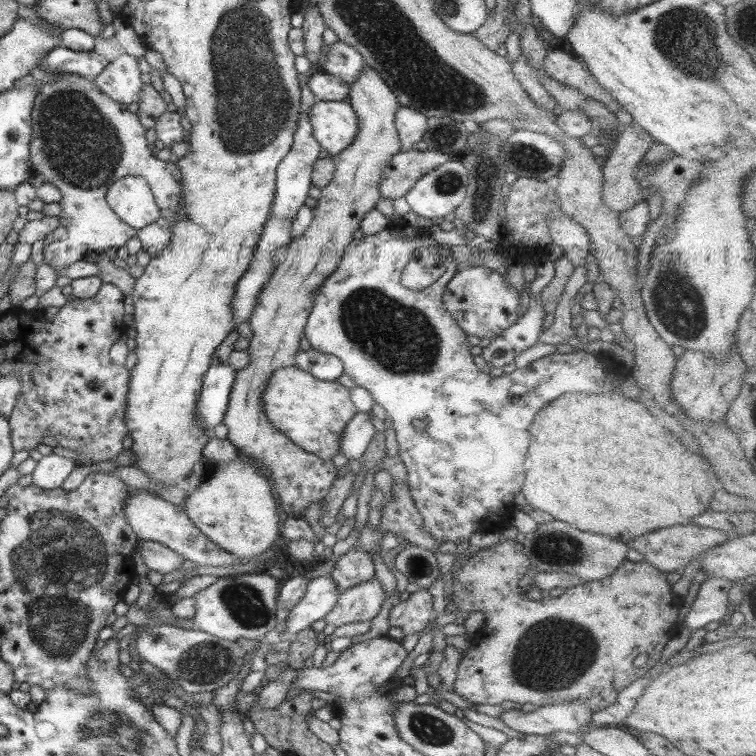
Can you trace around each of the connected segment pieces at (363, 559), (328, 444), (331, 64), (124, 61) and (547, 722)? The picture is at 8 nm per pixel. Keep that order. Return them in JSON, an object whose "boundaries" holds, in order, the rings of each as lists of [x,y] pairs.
{"boundaries":[[[[354,547],[343,554],[336,562],[329,577],[345,591],[360,582],[372,580],[374,575],[374,562],[370,552],[363,548]]],[[[296,365],[276,369],[264,391],[267,420],[304,451],[330,459],[340,453],[342,433],[358,413],[350,400],[350,390],[341,380],[323,381]]],[[[336,41],[330,48],[325,47],[326,61],[320,64],[321,71],[336,76],[346,84],[356,82],[366,65],[362,55],[348,43]]],[[[126,53],[110,61],[92,81],[112,100],[126,105],[138,102],[144,87],[136,57]]],[[[565,703],[538,707],[532,712],[508,707],[499,718],[524,735],[550,736],[557,730],[579,734],[590,724],[593,713],[583,703]]]]}

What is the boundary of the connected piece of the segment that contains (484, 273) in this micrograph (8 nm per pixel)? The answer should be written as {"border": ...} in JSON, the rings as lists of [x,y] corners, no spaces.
{"border":[[[467,266],[461,268],[452,281],[448,282],[442,301],[444,309],[452,315],[468,336],[493,339],[516,324],[520,318],[518,308],[521,294],[494,270],[484,266]]]}

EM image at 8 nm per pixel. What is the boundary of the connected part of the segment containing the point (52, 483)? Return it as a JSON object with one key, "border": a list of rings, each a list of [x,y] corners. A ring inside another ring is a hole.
{"border":[[[55,453],[44,455],[31,474],[33,484],[43,490],[60,488],[62,482],[68,478],[68,474],[78,466],[76,460],[72,460]]]}

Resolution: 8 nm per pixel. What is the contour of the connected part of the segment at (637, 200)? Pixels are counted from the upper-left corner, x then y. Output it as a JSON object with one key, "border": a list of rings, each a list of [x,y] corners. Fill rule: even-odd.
{"border":[[[634,122],[624,126],[616,138],[616,146],[610,153],[610,158],[603,168],[604,187],[602,187],[603,202],[618,214],[637,206],[644,201],[643,190],[635,178],[635,171],[655,142],[650,134]]]}

